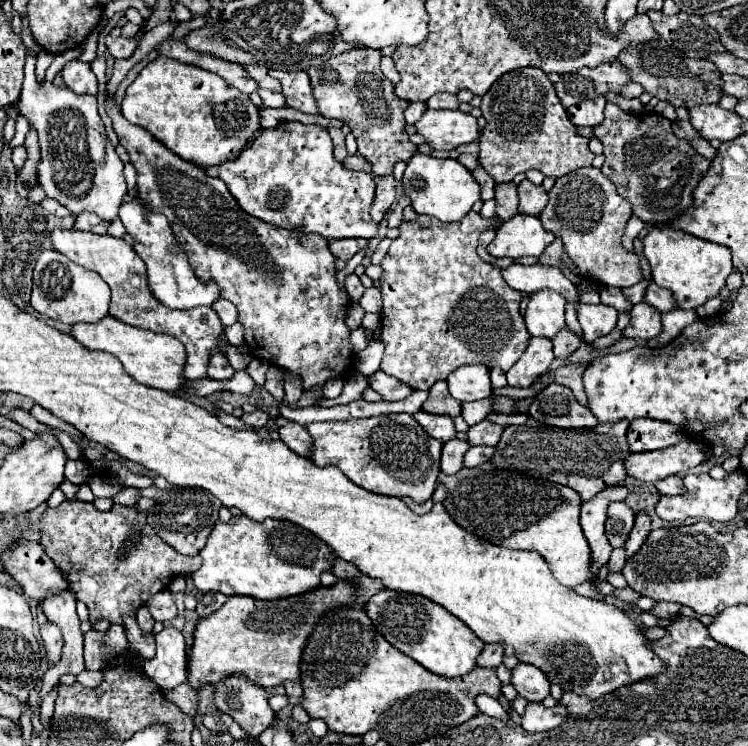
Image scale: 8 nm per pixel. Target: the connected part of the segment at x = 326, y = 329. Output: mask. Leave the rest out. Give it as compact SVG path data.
M105 93L105 111L113 121L113 129L119 135L119 143L127 149L129 159L137 171L137 191L141 201L157 213L163 213L177 241L185 247L189 255L189 263L201 279L215 279L221 297L229 299L239 309L239 323L245 327L245 343L249 347L251 357L263 359L271 365L279 365L281 369L297 375L303 383L303 389L323 387L329 379L343 377L345 365L353 359L351 349L351 329L347 327L347 311L349 311L349 295L337 283L335 255L329 251L327 239L315 233L287 231L273 227L261 219L251 217L241 211L237 199L229 193L227 185L221 179L205 175L205 169L195 163L183 161L179 155L173 155L167 147L157 143L149 131L139 125L131 125L119 109L115 95Z

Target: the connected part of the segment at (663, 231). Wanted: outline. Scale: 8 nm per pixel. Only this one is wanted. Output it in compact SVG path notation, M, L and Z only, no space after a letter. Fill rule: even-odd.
M655 225L643 239L645 257L651 265L653 281L659 287L671 289L675 301L681 309L695 309L703 305L707 299L717 297L721 287L725 287L725 279L731 275L731 251L723 245L715 245L711 241L693 237L681 229Z

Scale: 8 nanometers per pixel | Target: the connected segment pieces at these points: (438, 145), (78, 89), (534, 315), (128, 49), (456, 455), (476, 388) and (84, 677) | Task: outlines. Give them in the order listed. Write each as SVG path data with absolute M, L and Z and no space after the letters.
M427 109L415 127L433 149L441 151L451 151L451 147L455 149L457 145L473 143L481 137L477 119L459 109Z
M73 59L61 69L61 77L63 77L63 83L75 93L97 95L97 77L91 71L89 63Z
M555 291L533 293L525 311L525 325L531 337L553 339L557 331L565 329L567 301Z
M106 36L106 47L109 49L109 53L115 57L115 59L125 59L125 57L131 57L133 51L137 49L137 37L135 39L125 39L125 37L112 38Z
M453 439L447 441L443 445L443 453L441 453L441 471L447 475L457 473L463 467L463 455L471 445L467 441L461 439Z
M457 367L447 377L449 393L453 399L465 403L465 401L477 401L485 399L491 393L491 381L489 381L489 369L487 367Z
M87 671L87 673L77 675L77 681L79 681L83 687L97 687L97 685L103 683L103 673L101 673L101 671L97 671L97 673Z

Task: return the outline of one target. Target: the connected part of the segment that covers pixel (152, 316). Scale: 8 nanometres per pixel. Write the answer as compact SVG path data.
M57 229L53 231L53 247L69 257L73 263L97 271L105 283L111 287L111 307L109 313L123 323L151 329L155 333L167 333L179 339L187 349L187 361L183 367L185 379L205 379L207 367L213 351L219 349L219 335L223 331L223 323L219 315L211 307L197 307L187 311L169 309L163 303L159 303L147 283L147 267L143 259L133 251L131 245L127 245L123 239L115 239L109 235L97 235L97 233L85 233L85 231L65 231Z

